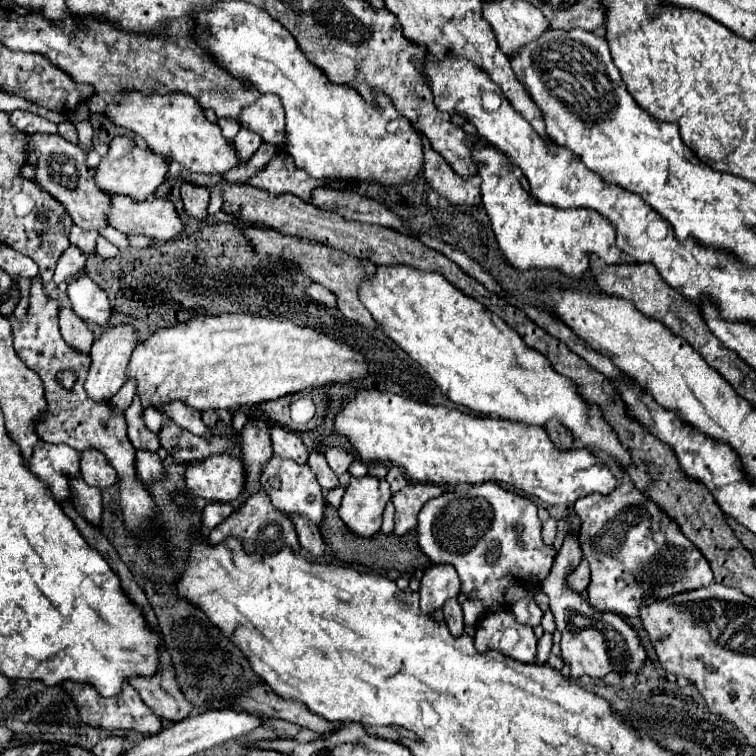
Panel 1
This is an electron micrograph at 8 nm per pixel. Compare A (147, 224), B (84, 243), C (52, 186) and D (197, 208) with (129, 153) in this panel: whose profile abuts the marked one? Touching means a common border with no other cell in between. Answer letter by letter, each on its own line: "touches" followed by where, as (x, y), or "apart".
A: touches (131, 198)
B: apart
C: touches (97, 186)
D: apart

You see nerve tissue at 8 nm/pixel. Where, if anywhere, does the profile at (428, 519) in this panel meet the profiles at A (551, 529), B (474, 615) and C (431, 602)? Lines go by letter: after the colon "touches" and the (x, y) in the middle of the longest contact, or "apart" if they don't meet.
A: touches (542, 537)
B: touches (478, 602)
C: touches (455, 571)

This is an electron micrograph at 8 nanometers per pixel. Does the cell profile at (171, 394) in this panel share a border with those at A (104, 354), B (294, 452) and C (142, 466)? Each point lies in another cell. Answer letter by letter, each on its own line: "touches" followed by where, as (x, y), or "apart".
A: touches (129, 360)
B: touches (284, 426)
C: apart

